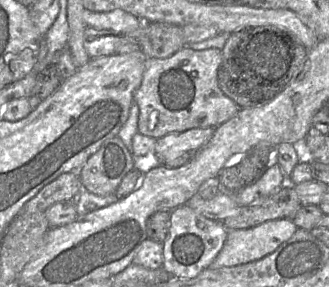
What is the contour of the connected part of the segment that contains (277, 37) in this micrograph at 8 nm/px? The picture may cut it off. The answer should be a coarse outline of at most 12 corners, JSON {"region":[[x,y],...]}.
{"region":[[286,31],[231,33],[220,89],[239,108],[269,103],[309,49]]}

